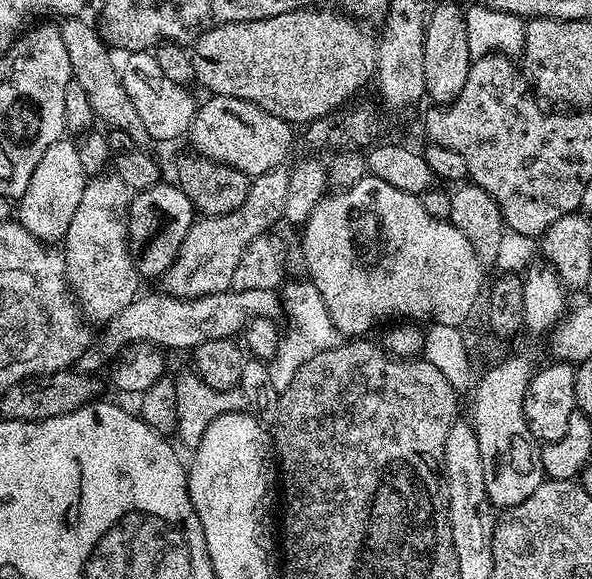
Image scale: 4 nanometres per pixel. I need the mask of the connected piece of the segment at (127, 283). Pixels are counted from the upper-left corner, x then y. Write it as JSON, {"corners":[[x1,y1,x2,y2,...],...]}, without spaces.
{"corners":[[91,177,84,187,80,207,76,207,72,223,68,223,64,238,66,284,87,322,107,323,139,296,140,278,126,236,131,200,131,190,118,177]]}

